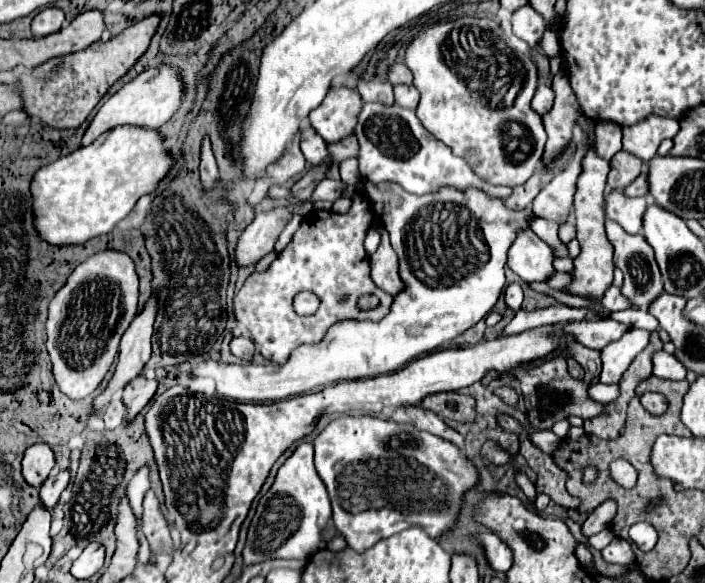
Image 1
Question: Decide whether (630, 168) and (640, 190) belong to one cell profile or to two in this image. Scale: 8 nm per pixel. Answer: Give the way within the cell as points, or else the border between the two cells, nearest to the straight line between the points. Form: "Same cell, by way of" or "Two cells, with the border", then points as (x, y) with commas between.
Two cells, with the border (624, 191), (626, 189), (626, 186), (629, 186), (632, 182), (634, 182), (634, 180), (638, 178), (638, 176), (642, 173), (644, 164)

